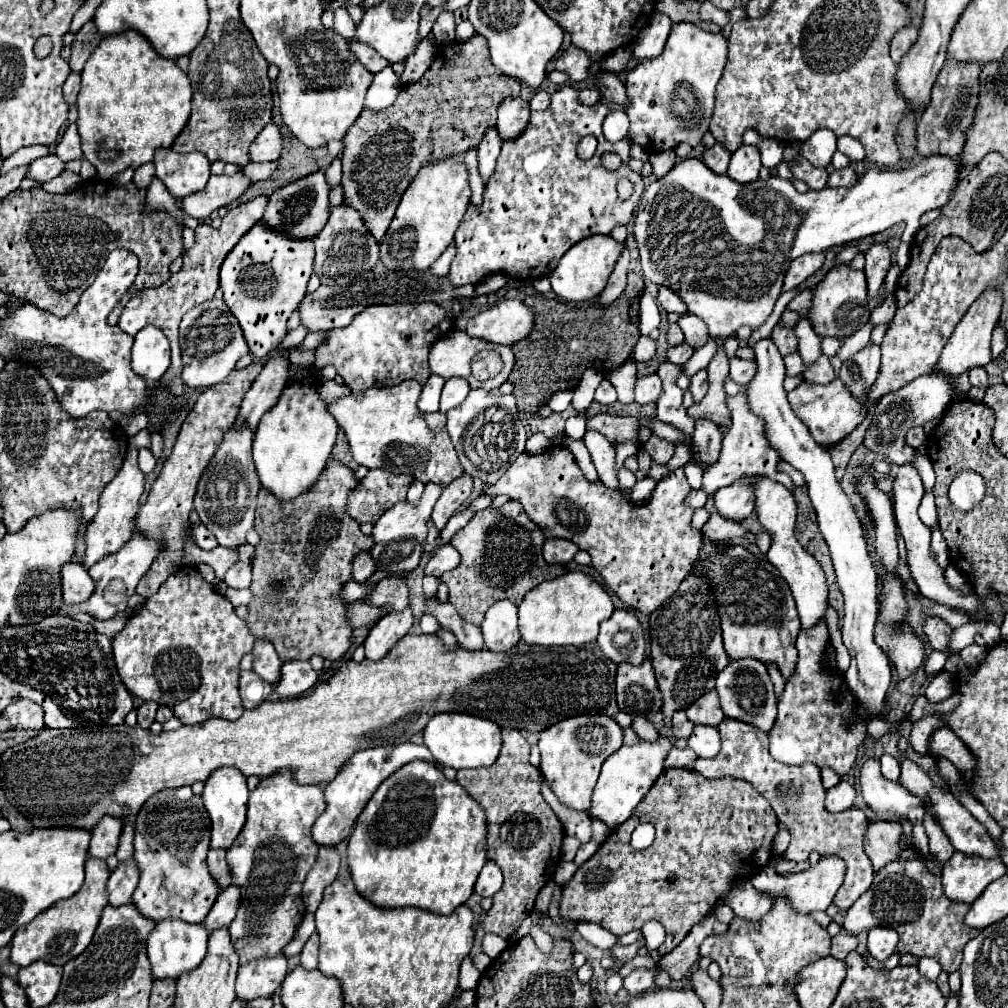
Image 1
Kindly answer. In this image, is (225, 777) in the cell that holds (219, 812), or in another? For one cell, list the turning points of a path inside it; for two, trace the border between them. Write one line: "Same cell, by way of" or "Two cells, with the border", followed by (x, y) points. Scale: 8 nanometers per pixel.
Same cell, by way of (224, 795)

